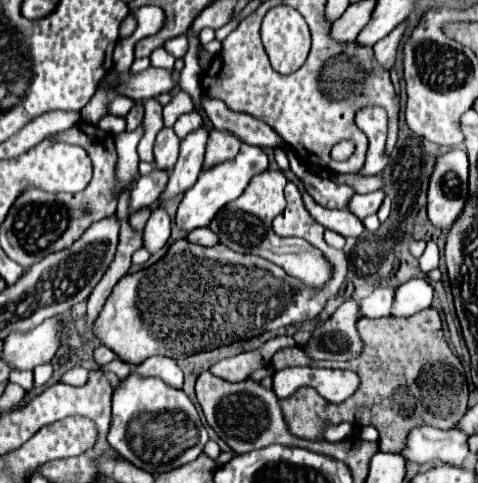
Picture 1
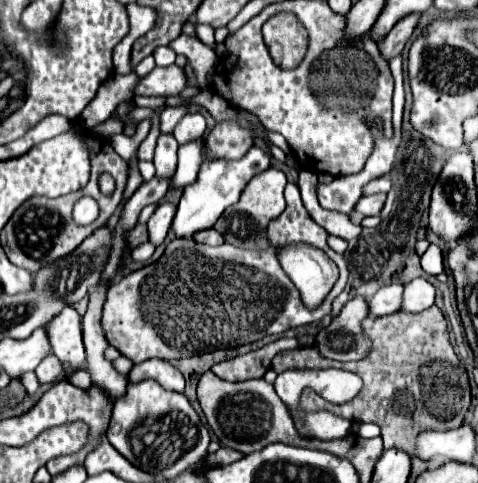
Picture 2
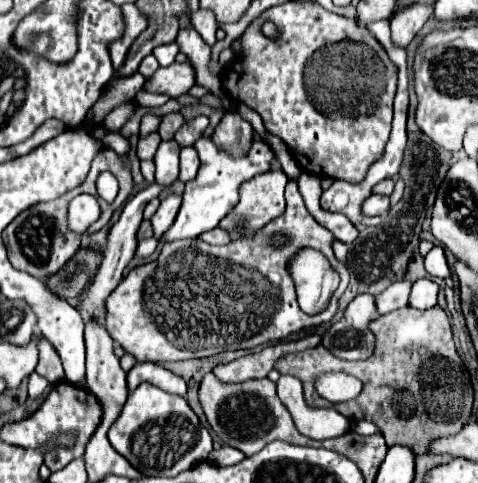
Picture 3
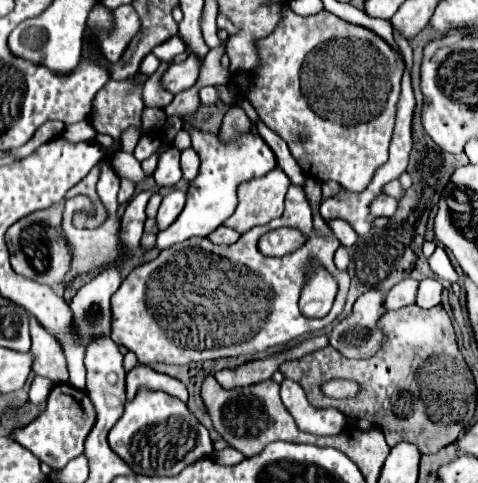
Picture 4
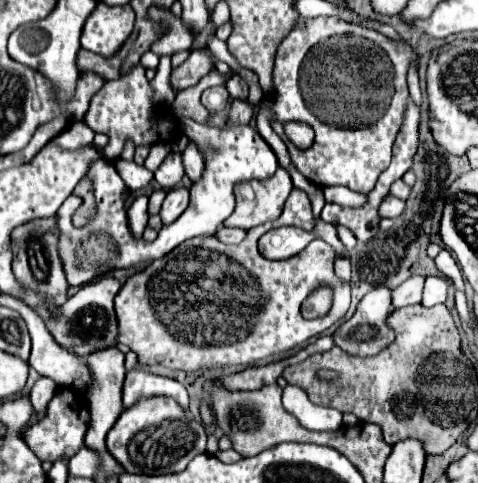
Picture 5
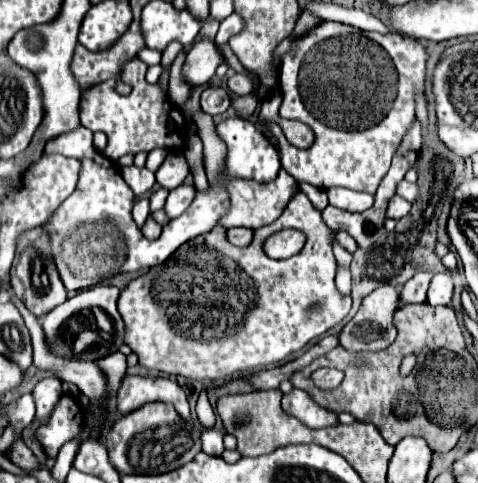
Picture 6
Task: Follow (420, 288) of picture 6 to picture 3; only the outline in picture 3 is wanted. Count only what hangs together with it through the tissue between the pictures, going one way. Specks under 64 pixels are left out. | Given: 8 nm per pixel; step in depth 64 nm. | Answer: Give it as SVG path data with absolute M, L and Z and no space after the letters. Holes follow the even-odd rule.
M400 280L400 282L392 284L386 292L382 292L380 296L376 296L378 314L388 314L392 310L408 306L410 290L412 290L412 282L410 280Z

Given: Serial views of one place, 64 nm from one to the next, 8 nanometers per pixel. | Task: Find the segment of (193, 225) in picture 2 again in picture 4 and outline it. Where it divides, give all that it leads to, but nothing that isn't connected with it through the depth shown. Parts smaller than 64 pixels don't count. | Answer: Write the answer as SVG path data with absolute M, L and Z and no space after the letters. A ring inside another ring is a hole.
M184 122L184 130L192 138L192 148L196 148L202 166L200 174L190 182L188 188L188 198L182 214L176 218L176 222L167 229L159 232L159 240L156 242L156 248L162 252L178 242L184 242L192 236L208 236L218 228L228 216L232 216L236 208L236 188L240 182L260 178L268 174L270 170L276 168L276 156L270 150L270 146L254 132L246 132L238 138L232 140L222 140L218 134L204 132L190 122Z

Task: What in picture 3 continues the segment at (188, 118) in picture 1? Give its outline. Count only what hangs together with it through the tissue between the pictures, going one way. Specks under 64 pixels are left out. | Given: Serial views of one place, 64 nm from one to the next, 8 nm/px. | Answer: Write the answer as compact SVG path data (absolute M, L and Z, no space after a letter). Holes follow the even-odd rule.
M198 116L190 122L184 122L182 128L176 132L174 140L180 144L180 146L192 146L196 142L196 138L200 138L200 134L204 132L204 128L208 126L208 118L206 116Z

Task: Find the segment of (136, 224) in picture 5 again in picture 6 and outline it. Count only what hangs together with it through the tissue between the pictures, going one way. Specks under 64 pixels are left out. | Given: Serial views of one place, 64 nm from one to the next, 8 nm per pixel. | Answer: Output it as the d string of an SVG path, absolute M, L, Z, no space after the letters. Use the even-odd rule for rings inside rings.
M148 198L136 200L134 210L132 210L132 216L134 216L134 222L136 222L140 228L142 228L142 224L144 224L144 220L148 218L148 214L150 214L150 202L148 202Z

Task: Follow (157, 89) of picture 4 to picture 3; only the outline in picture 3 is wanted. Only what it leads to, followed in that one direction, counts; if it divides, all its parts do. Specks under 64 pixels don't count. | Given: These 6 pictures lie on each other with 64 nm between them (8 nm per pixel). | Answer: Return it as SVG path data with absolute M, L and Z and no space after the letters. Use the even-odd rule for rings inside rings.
M144 88L136 94L136 102L140 106L148 106L148 108L156 108L156 106L162 106L170 100L170 96L164 96L164 94L154 94L154 92L144 92Z

